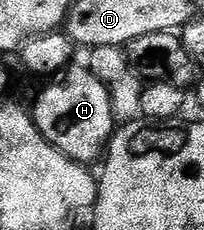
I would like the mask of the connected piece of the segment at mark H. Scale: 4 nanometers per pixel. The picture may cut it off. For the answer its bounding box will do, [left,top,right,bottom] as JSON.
[31,65,115,165]

